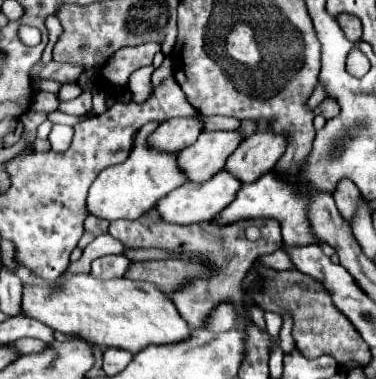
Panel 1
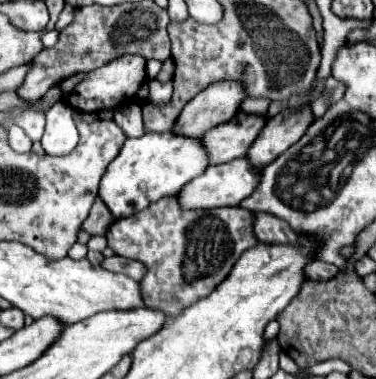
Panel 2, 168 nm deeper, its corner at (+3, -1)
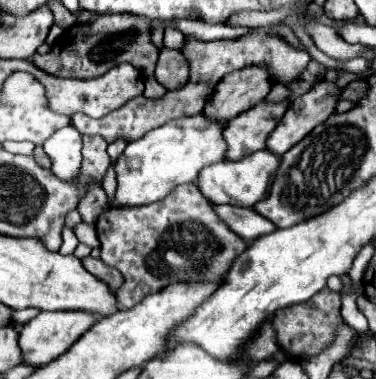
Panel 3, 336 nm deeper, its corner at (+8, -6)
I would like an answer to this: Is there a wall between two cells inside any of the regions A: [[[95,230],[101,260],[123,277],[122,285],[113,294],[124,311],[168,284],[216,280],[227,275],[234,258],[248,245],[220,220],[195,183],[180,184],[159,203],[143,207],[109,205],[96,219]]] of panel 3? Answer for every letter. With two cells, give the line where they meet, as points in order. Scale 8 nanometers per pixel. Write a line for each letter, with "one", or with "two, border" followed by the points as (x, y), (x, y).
A: one

